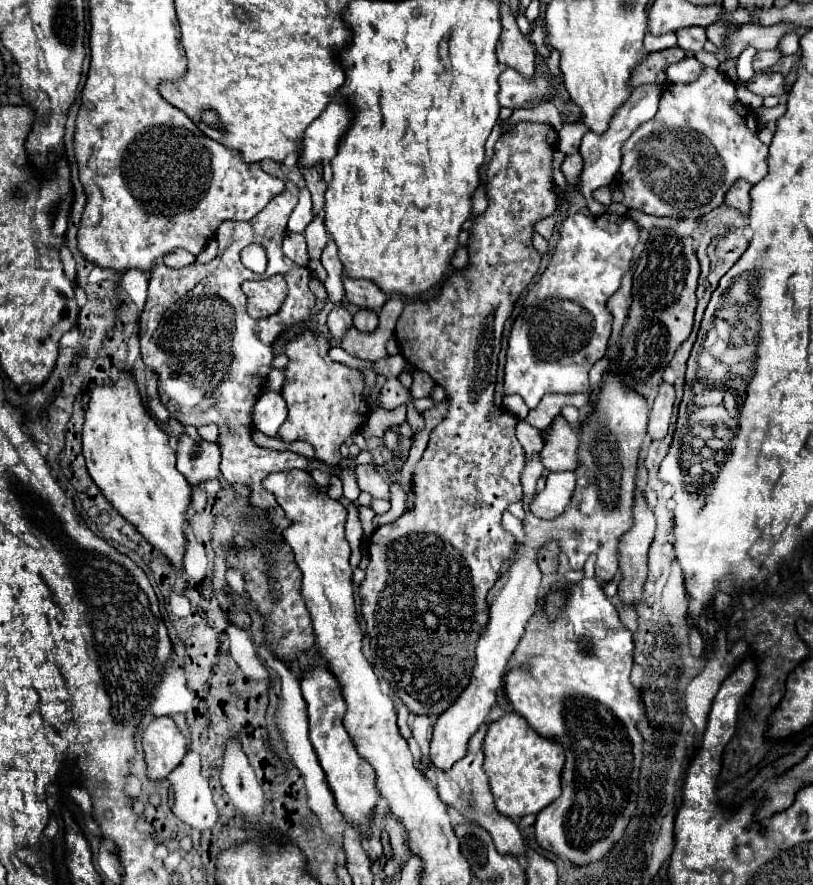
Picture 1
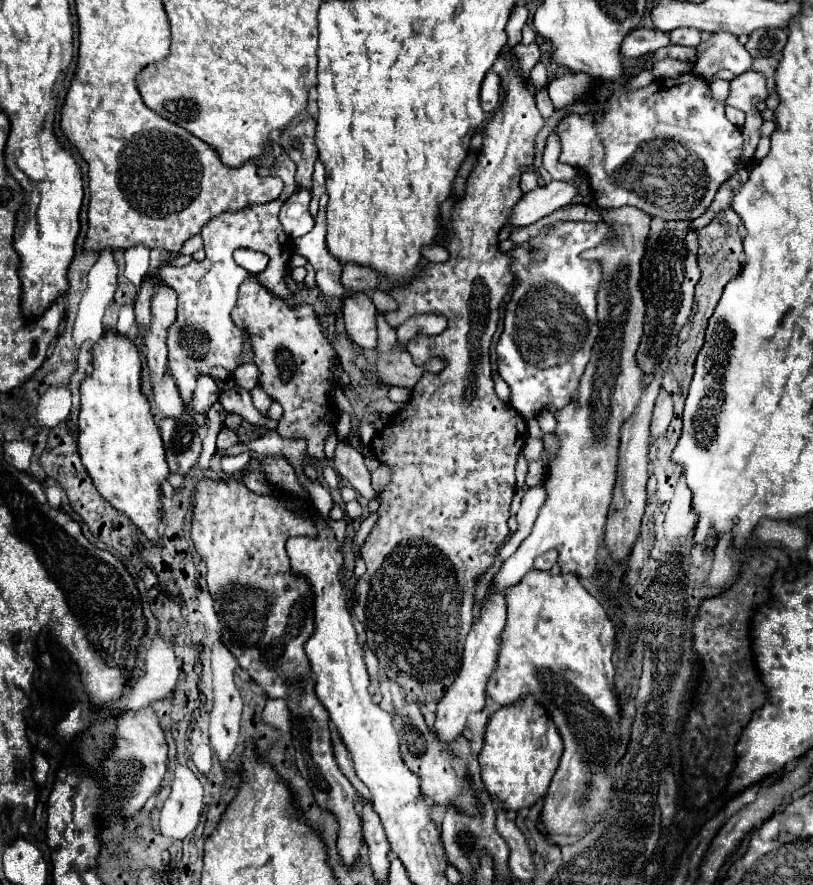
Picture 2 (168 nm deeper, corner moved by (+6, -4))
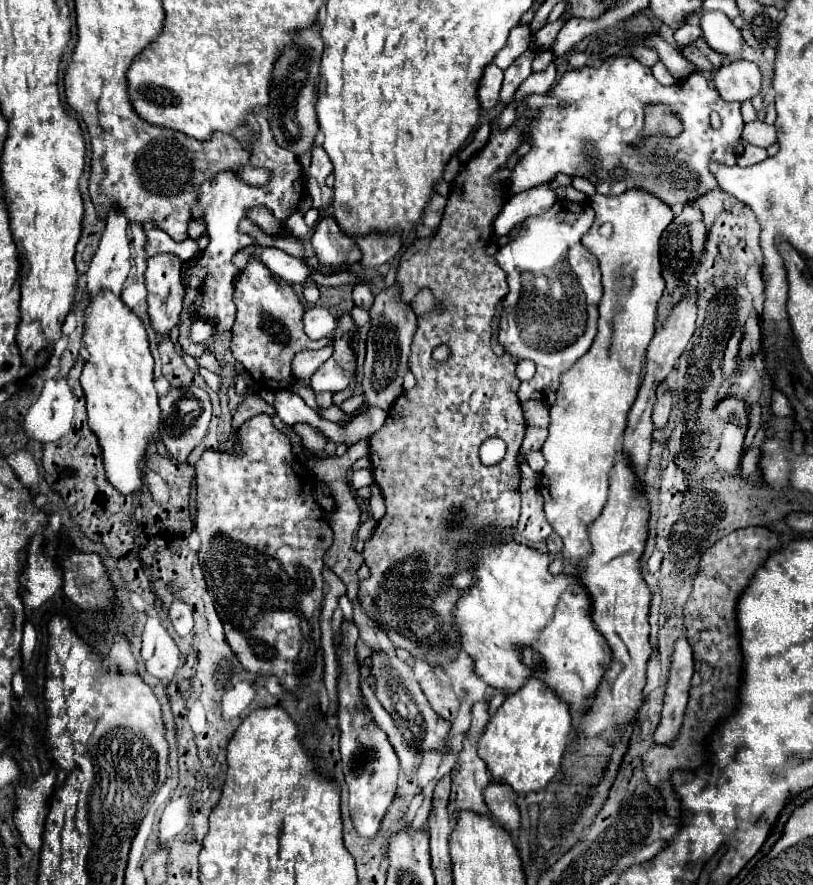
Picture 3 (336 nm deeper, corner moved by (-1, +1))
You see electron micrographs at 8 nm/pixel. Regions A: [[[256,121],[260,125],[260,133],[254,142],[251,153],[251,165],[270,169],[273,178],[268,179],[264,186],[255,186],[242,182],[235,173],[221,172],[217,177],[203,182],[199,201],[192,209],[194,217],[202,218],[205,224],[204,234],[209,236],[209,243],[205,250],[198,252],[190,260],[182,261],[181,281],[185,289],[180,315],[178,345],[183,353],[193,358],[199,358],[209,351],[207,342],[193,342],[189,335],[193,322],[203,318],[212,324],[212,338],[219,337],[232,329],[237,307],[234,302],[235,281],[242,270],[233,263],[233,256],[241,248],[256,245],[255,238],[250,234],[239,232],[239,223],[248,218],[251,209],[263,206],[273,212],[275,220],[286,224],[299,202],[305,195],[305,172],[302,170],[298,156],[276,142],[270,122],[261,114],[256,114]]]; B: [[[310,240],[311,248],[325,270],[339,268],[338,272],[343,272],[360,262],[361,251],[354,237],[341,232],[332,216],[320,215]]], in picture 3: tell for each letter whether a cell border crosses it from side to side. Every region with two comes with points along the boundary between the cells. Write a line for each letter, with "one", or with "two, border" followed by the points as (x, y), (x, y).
A: one
B: one

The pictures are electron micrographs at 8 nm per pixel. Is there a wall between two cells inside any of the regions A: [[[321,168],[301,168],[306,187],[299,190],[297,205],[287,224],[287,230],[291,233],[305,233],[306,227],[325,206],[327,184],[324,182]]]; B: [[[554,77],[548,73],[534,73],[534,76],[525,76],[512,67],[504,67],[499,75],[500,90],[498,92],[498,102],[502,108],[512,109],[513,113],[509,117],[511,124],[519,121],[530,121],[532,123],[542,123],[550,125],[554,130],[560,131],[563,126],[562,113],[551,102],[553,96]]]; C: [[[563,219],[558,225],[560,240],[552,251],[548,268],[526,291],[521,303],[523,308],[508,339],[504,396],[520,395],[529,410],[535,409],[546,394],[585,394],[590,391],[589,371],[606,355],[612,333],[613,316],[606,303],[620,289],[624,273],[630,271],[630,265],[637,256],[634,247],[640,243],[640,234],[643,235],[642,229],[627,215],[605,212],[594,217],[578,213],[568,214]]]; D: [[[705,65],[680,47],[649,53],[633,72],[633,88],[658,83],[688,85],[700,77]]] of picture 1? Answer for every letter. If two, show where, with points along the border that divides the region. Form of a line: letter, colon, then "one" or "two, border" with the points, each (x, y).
A: two, border (306, 186), (310, 193), (311, 211), (314, 215)
B: two, border (550, 100), (531, 106), (513, 110)
C: one
D: two, border (687, 56), (672, 64), (665, 71), (666, 83)

